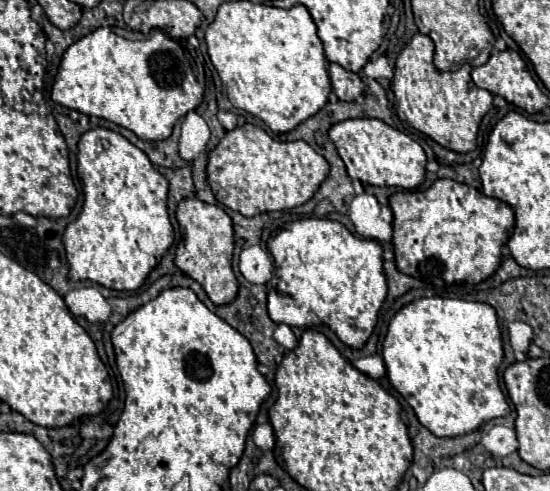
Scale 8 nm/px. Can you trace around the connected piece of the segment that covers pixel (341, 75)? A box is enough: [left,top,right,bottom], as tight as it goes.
[328,63,364,101]

